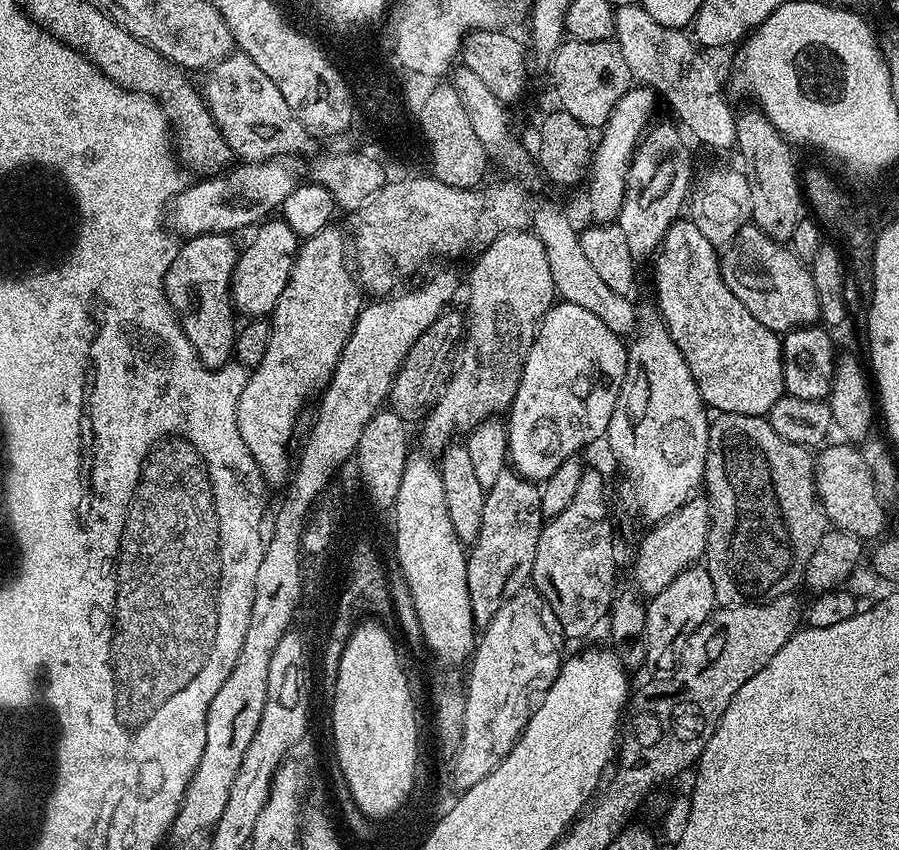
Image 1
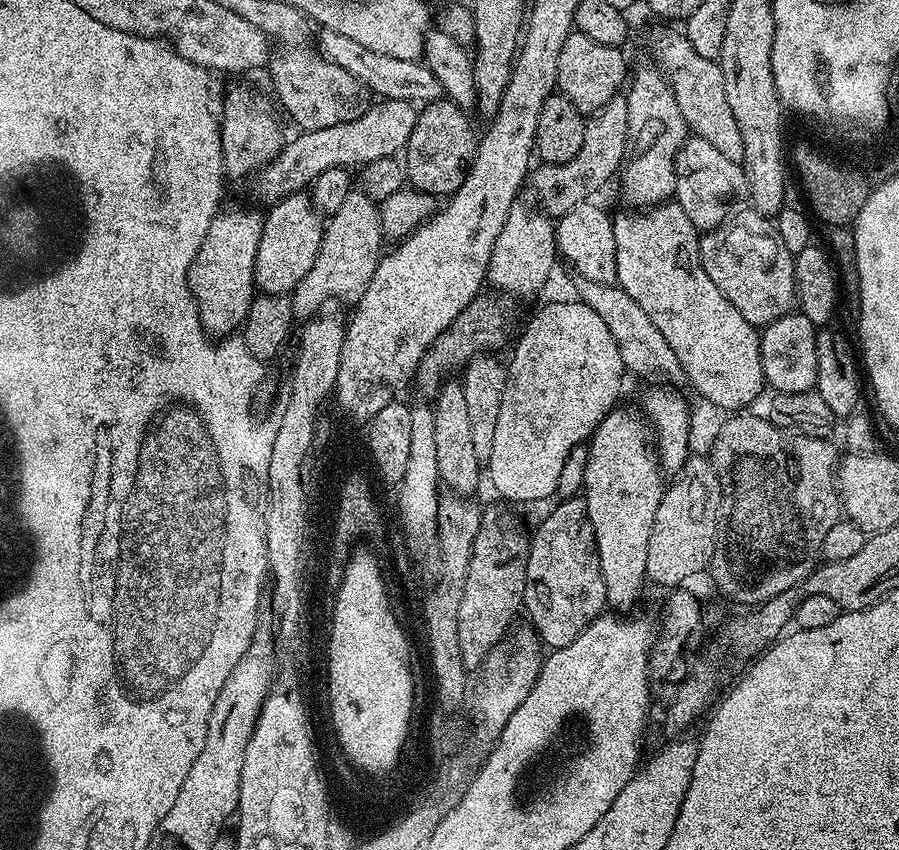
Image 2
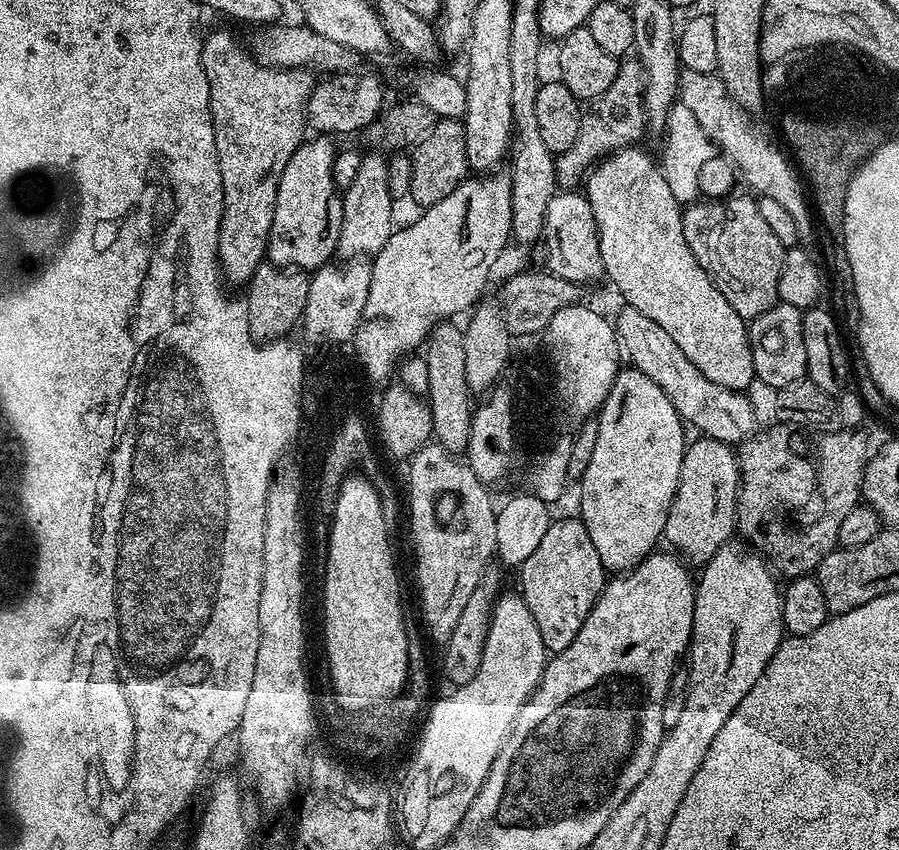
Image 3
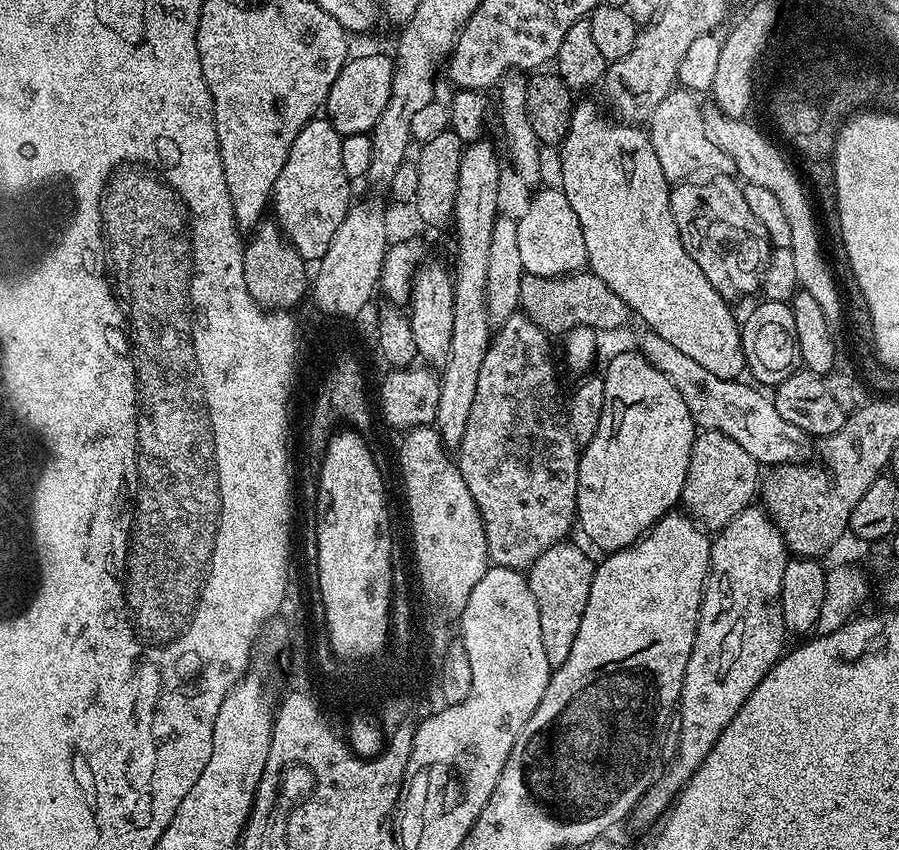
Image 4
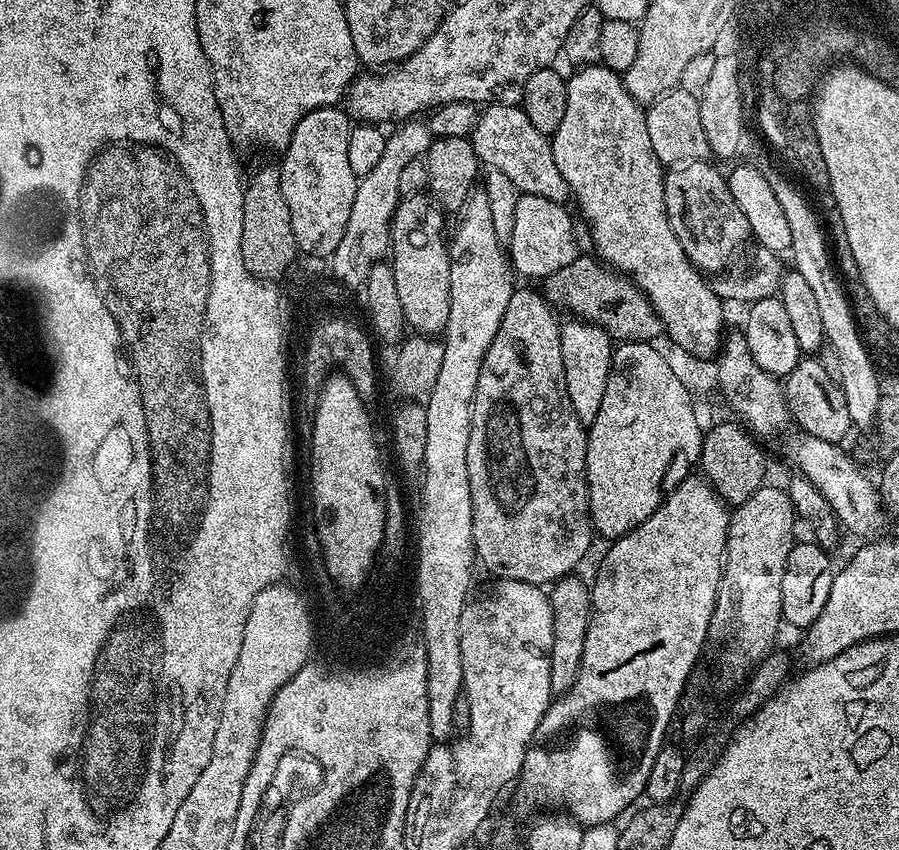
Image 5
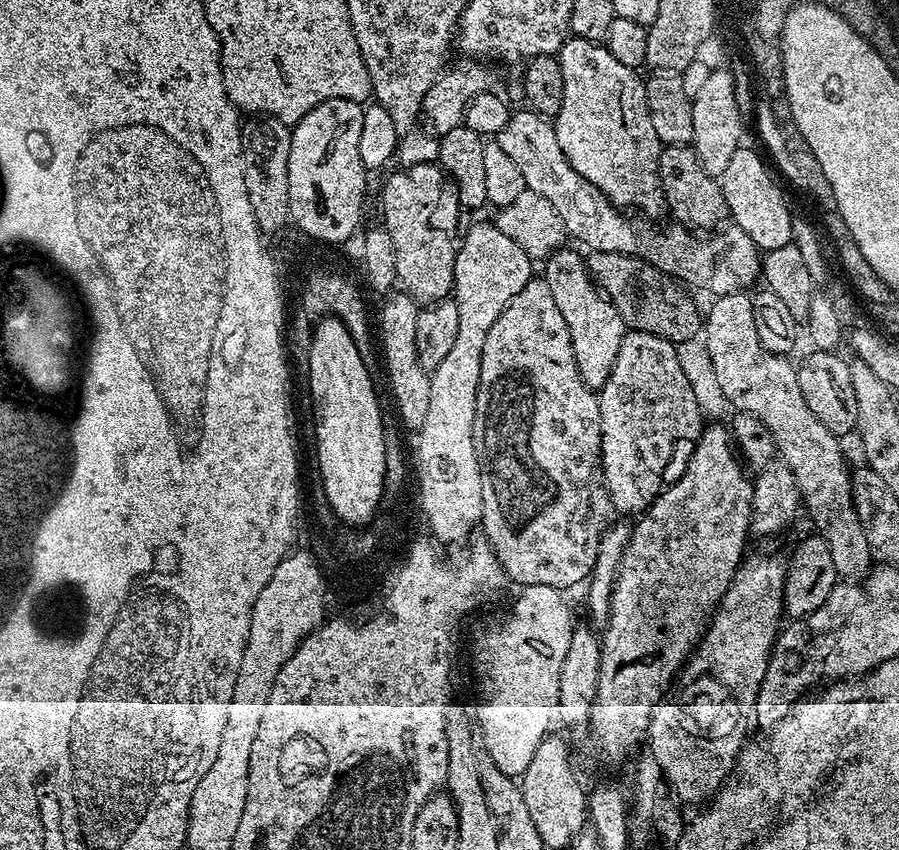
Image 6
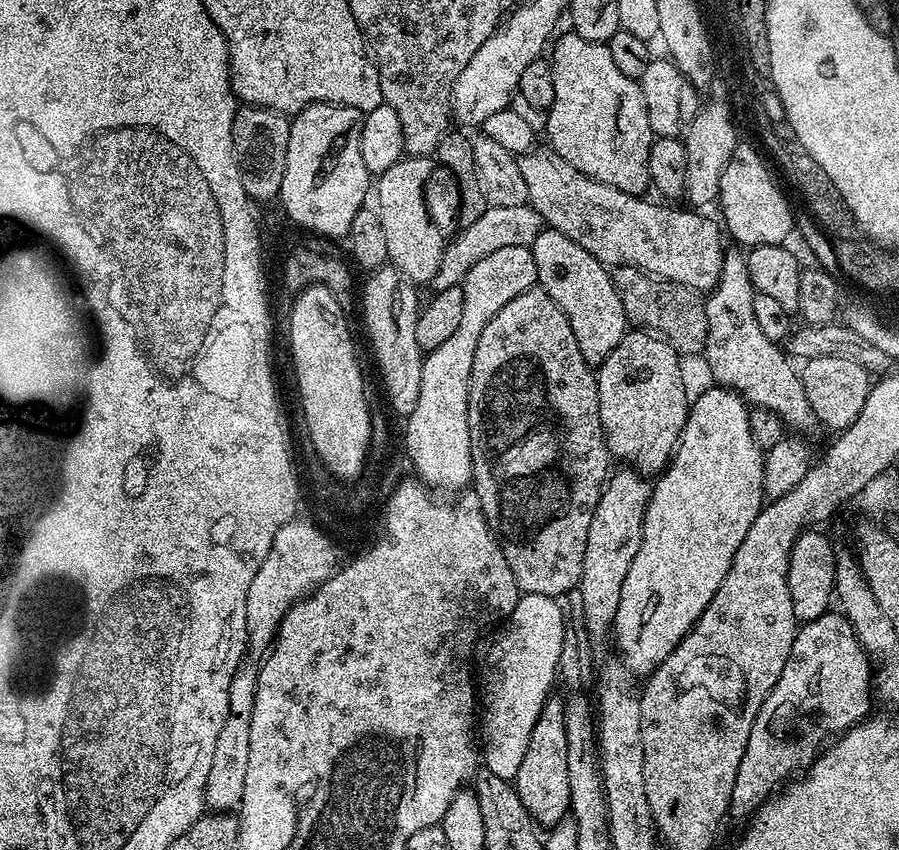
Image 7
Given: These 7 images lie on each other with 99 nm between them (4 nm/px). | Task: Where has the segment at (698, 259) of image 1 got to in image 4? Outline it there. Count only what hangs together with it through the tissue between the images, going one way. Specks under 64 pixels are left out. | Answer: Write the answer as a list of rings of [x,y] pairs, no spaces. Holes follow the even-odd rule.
[[[584,100],[581,104],[579,101],[572,110],[570,130],[566,134],[563,144],[558,148],[558,152],[560,152],[560,181],[558,184],[566,194],[567,200],[570,201],[574,214],[578,214],[578,222],[582,222],[582,238],[586,238],[586,254],[588,255],[587,267],[598,278],[602,278],[602,282],[606,282],[606,286],[612,288],[614,294],[618,294],[618,298],[622,298],[622,302],[626,302],[629,313],[636,315],[637,312],[648,323],[647,327],[662,338],[666,338],[666,342],[670,342],[670,346],[682,350],[682,354],[694,358],[694,362],[698,362],[698,366],[710,370],[710,374],[718,374],[718,378],[737,379],[741,375],[739,372],[743,373],[746,368],[744,347],[740,341],[741,325],[738,323],[738,316],[736,320],[731,306],[728,305],[731,303],[721,292],[714,290],[714,286],[710,286],[710,278],[706,278],[706,274],[702,274],[702,266],[698,266],[698,262],[694,262],[694,258],[690,258],[690,254],[686,254],[686,246],[682,246],[682,238],[678,234],[674,214],[670,214],[670,182],[666,178],[666,174],[662,174],[662,166],[658,163],[658,154],[654,154],[651,135],[643,127],[612,120],[604,120],[599,106],[594,101]]]

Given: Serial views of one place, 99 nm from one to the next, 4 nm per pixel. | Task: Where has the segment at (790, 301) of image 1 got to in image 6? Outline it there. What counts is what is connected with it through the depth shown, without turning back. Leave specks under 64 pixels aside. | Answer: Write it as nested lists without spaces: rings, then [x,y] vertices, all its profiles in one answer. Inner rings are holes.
[[[665,147],[660,154],[658,174],[664,191],[664,203],[667,211],[672,211],[672,216],[676,219],[673,221],[677,225],[689,230],[716,230],[729,219],[726,198],[720,189],[719,179],[709,175],[701,166],[699,158],[691,147]]]

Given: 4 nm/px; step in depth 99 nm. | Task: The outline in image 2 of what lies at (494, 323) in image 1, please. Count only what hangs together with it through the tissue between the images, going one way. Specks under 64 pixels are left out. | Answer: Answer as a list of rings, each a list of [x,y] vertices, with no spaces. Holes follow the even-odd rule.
[[[518,198],[510,206],[506,226],[502,226],[498,242],[494,242],[494,254],[488,267],[487,283],[493,284],[497,293],[505,292],[508,296],[532,296],[542,291],[558,261],[555,223],[538,210],[531,199],[524,199]]]

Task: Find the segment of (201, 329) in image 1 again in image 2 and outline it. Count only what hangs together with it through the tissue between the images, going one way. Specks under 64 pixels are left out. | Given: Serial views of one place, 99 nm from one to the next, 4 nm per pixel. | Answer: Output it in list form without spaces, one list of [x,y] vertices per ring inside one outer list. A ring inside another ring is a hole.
[[[228,208],[217,211],[207,224],[206,238],[200,241],[200,249],[186,274],[192,297],[200,311],[200,321],[204,331],[216,338],[228,338],[232,332],[241,327],[248,319],[248,311],[257,295],[256,279],[254,278],[254,258],[258,254],[258,242],[262,242],[262,226],[265,213],[255,212],[252,208]]]

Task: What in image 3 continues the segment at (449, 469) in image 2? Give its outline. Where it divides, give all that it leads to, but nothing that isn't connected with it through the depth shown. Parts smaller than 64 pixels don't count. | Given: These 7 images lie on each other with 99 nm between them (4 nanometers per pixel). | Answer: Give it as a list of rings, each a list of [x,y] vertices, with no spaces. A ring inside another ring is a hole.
[[[456,322],[435,324],[432,333],[422,345],[422,355],[430,374],[426,403],[432,411],[432,434],[435,443],[450,453],[463,453],[468,447],[474,400],[471,400],[473,397],[466,382],[466,350],[461,325],[456,325]]]

